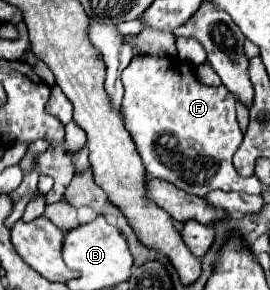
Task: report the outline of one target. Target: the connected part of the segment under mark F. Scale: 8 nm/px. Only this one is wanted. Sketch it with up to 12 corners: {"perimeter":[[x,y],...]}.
{"perimeter":[[139,55],[121,105],[149,177],[229,191],[244,134],[227,87]]}

